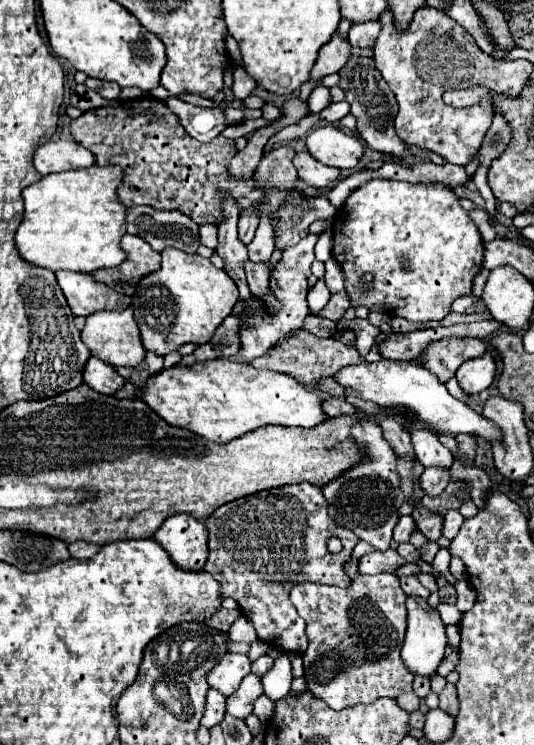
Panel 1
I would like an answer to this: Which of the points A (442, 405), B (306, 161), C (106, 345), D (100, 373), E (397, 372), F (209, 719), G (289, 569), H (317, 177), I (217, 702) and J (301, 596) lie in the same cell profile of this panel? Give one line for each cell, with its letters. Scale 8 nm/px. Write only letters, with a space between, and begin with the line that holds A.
A E
B H
C
D
F I
G
J

